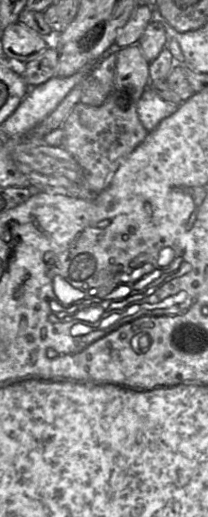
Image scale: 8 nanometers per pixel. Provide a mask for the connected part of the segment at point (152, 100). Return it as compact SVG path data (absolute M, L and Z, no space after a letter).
M147 88L138 102L137 114L143 127L150 132L154 130L163 119L176 112L178 107L179 105L163 100Z

